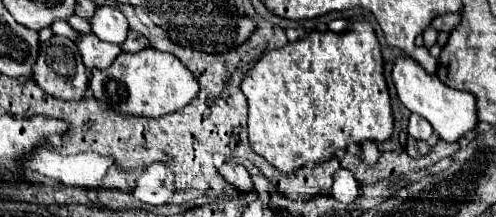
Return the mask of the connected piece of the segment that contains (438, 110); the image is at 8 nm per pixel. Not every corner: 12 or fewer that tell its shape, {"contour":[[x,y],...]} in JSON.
{"contour":[[413,58],[391,72],[399,100],[455,142],[477,126],[475,98]]}

